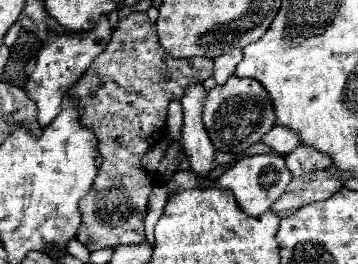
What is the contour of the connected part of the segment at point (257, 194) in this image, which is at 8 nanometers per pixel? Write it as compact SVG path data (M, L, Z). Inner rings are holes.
M257 154L243 160L237 160L229 170L225 170L215 186L233 192L237 206L249 216L259 216L271 208L271 204L285 192L285 186L291 182L291 172L285 168L285 160L277 154Z

